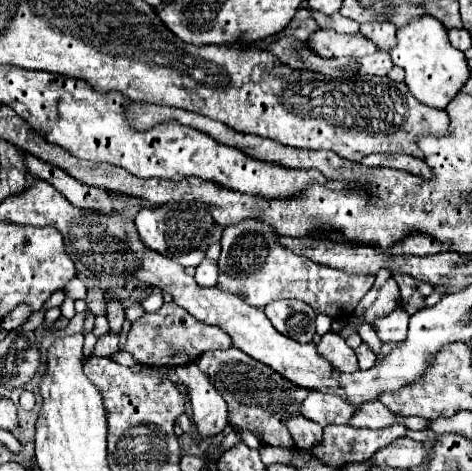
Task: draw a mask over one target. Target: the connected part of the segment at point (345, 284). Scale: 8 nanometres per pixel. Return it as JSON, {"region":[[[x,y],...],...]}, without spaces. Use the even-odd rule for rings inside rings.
{"region":[[[255,218],[227,226],[221,236],[217,284],[227,292],[243,296],[257,308],[265,308],[273,300],[297,298],[307,302],[317,314],[327,314],[333,320],[349,318],[361,298],[373,288],[373,274],[347,274],[345,270],[333,270],[329,266],[309,262],[309,258],[299,258],[299,254],[281,246],[277,242],[279,238],[281,236],[273,230],[273,226]]]}

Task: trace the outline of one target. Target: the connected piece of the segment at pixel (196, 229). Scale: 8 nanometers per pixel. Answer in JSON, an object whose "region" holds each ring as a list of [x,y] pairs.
{"region":[[[169,202],[155,208],[141,208],[135,218],[135,226],[145,246],[181,266],[199,266],[215,230],[213,216],[209,214],[209,206],[205,206],[205,202]]]}

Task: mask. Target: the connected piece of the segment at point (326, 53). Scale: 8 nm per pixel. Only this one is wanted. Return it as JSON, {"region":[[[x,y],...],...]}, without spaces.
{"region":[[[317,30],[309,40],[309,46],[315,54],[323,58],[339,58],[339,56],[365,56],[377,52],[373,40],[363,34],[339,34],[335,30]]]}

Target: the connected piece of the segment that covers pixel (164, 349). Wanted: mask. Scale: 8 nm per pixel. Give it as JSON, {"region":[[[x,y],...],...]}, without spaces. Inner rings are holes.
{"region":[[[171,302],[171,304],[163,304],[157,312],[143,314],[137,322],[133,322],[127,334],[125,350],[131,352],[135,360],[139,360],[139,364],[143,366],[175,368],[175,366],[185,366],[195,362],[203,352],[227,350],[229,346],[233,346],[231,338],[221,328],[195,320],[181,306]]]}

